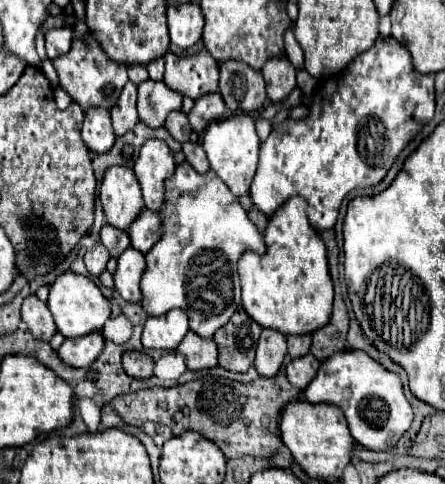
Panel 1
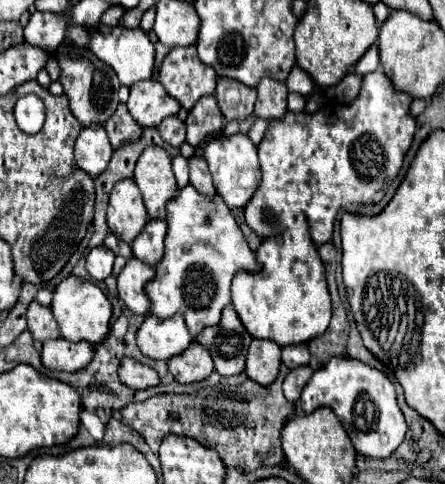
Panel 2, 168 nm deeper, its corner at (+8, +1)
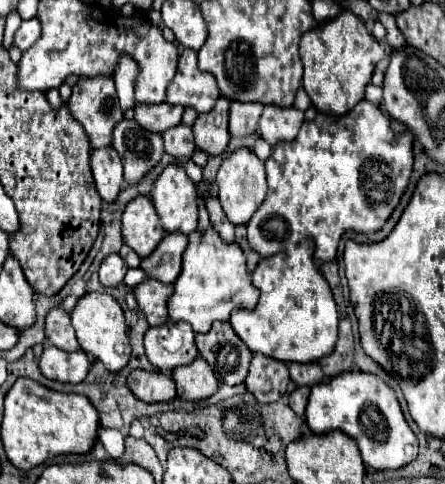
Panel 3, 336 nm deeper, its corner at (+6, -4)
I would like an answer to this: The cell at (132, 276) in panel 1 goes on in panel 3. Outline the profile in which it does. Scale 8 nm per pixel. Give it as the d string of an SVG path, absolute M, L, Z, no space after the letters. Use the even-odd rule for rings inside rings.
M148 278L146 282L134 288L140 310L144 312L150 326L162 326L170 320L168 316L168 298L174 294L172 284L164 284Z

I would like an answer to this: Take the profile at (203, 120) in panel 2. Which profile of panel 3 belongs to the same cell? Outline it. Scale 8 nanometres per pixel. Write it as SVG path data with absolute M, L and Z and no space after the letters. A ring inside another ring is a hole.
M220 96L214 110L210 114L200 114L192 126L196 146L208 156L222 154L230 142L228 110L230 110L230 100Z

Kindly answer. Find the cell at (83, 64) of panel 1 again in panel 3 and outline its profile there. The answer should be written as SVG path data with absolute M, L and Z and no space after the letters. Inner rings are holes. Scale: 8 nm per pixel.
M80 78L80 82L72 88L68 110L70 110L70 116L84 126L92 148L106 148L112 144L112 130L122 120L112 78Z

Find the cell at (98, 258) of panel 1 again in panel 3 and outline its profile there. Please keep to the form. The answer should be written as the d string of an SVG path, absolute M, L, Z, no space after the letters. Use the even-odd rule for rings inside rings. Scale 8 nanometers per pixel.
M110 254L108 258L104 258L104 262L100 264L100 282L106 286L106 288L114 288L114 286L120 286L124 276L126 276L126 262L118 256L118 254Z

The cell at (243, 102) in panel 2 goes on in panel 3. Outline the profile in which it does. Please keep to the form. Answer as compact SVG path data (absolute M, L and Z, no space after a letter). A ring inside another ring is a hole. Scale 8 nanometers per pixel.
M232 102L230 104L230 134L250 136L258 130L258 118L264 106L258 102Z

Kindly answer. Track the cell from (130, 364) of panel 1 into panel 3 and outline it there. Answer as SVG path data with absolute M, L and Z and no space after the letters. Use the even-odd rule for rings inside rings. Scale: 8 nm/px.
M134 370L128 376L128 386L144 402L168 402L176 398L176 386L170 372Z

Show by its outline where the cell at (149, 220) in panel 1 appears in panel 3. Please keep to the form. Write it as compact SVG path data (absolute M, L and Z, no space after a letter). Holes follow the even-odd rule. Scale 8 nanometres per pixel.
M166 234L150 258L142 258L140 268L164 284L174 284L182 270L182 254L188 246L186 234Z

